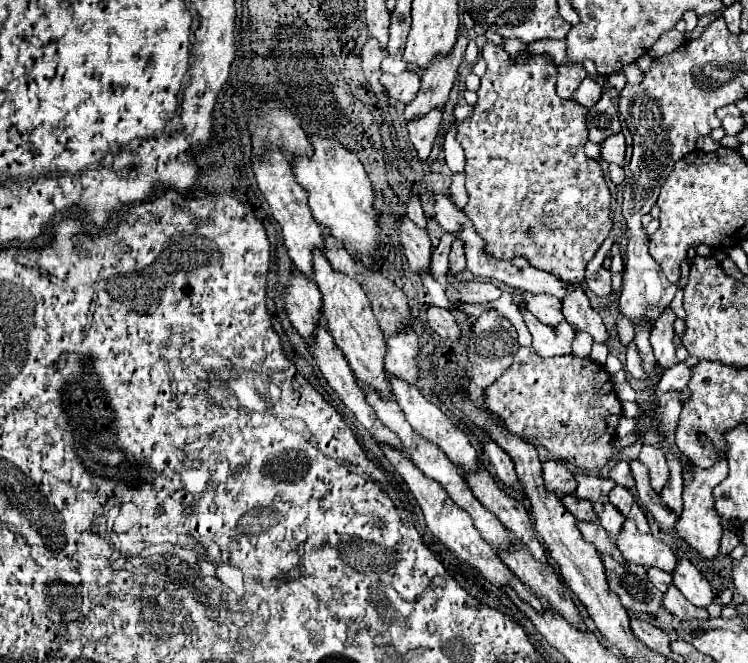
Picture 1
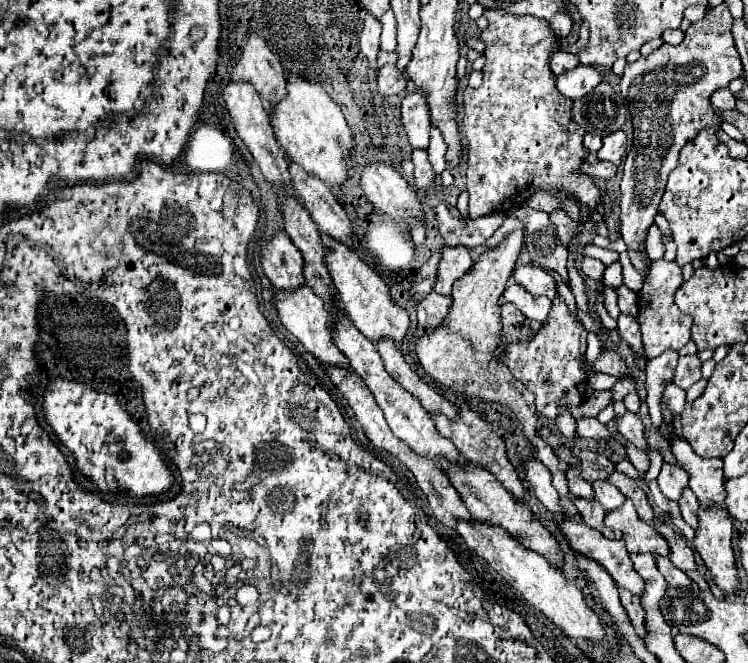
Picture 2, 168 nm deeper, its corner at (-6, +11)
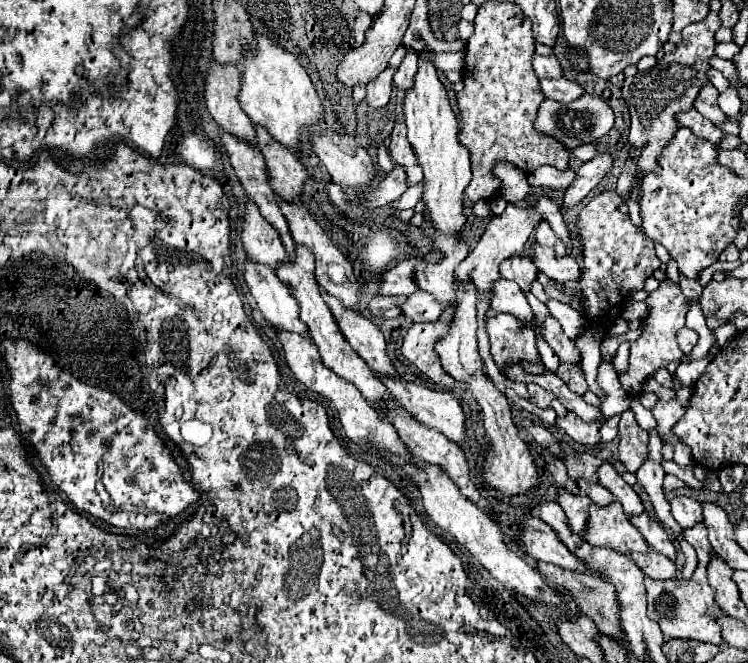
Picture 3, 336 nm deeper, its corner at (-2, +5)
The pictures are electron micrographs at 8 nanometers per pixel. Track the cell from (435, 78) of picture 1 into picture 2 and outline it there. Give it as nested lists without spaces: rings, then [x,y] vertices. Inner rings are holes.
[[[418,88],[404,96],[400,112],[402,112],[402,124],[406,128],[410,146],[428,148],[430,114],[426,112],[426,100],[422,100],[422,92],[418,92]]]

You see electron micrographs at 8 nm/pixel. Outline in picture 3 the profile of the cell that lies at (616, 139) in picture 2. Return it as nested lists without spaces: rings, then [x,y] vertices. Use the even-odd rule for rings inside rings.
[[[606,152],[594,156],[590,162],[584,162],[576,170],[576,180],[572,182],[572,186],[564,192],[562,210],[568,210],[568,208],[578,206],[590,194],[590,190],[604,178],[604,174],[610,168],[612,168],[612,158]]]

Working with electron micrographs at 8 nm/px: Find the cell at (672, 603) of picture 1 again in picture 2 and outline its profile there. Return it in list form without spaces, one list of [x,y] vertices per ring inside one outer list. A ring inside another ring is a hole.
[[[658,556],[658,558],[656,558],[656,564],[658,564],[658,570],[662,572],[662,576],[666,578],[666,582],[668,582],[670,586],[674,586],[674,588],[690,588],[690,586],[694,584],[682,570],[678,570],[678,568],[670,562],[670,558]]]

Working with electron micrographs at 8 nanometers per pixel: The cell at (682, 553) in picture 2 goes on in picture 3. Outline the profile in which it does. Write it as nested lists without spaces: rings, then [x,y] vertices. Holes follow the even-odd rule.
[[[642,512],[634,518],[630,518],[630,522],[638,528],[638,532],[644,536],[646,544],[656,550],[656,552],[662,552],[664,556],[668,556],[670,560],[676,558],[676,548],[672,544],[672,540],[668,538],[668,532],[656,522],[650,518],[648,512]]]

